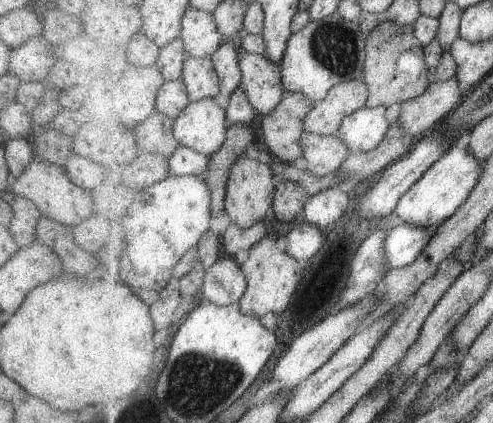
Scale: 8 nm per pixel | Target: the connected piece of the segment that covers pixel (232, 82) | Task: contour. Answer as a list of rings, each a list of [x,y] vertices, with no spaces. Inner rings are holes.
[[[228,40],[222,43],[213,56],[210,56],[217,74],[221,78],[221,95],[219,98],[224,103],[242,84],[243,72],[237,53],[239,53],[237,47],[231,40]]]

